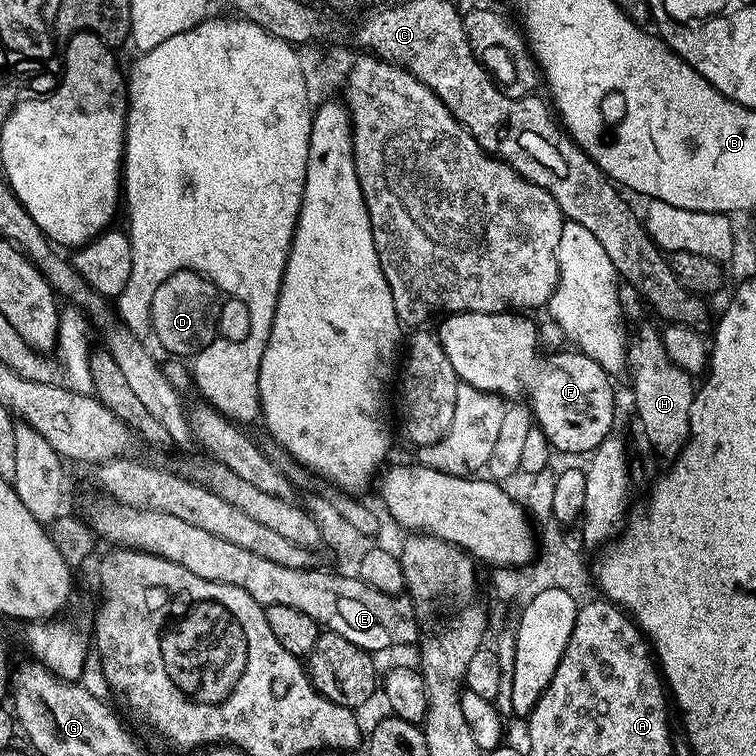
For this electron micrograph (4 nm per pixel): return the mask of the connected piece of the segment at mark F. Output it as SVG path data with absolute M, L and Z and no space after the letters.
M579 350L564 351L549 351L545 360L533 366L532 376L536 379L536 385L532 388L530 407L539 431L555 451L591 454L613 431L612 423L616 420L616 392L612 389L614 380L592 357Z

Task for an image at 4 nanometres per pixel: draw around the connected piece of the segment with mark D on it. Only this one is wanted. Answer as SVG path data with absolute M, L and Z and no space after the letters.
M175 271L159 284L149 308L152 334L159 344L174 358L193 355L199 346L209 343L215 335L215 316L220 302L220 292L212 281L199 272Z

